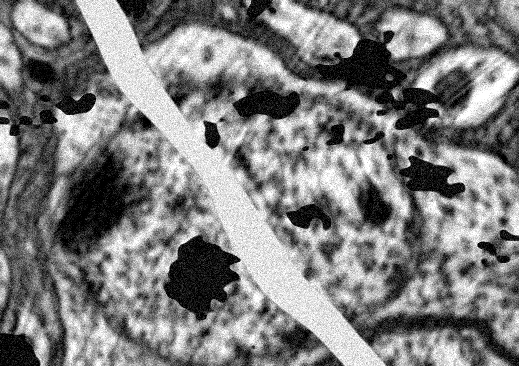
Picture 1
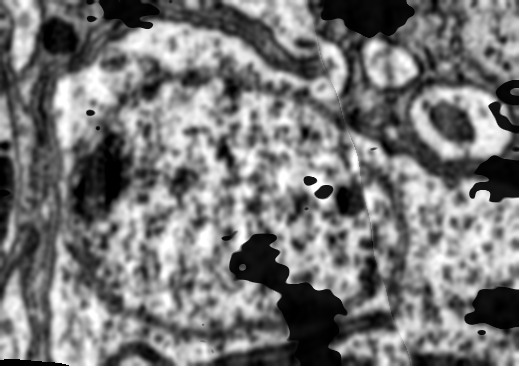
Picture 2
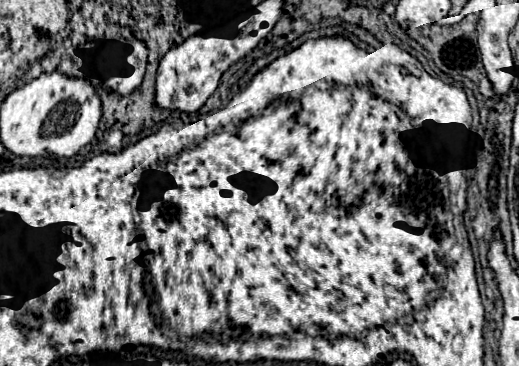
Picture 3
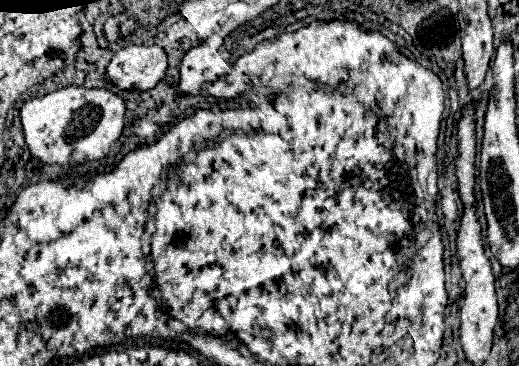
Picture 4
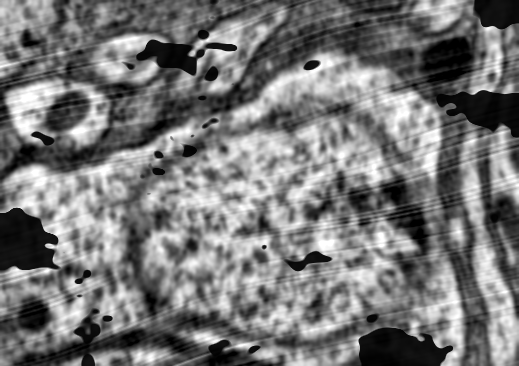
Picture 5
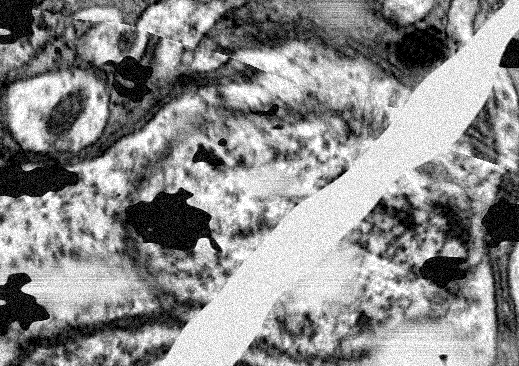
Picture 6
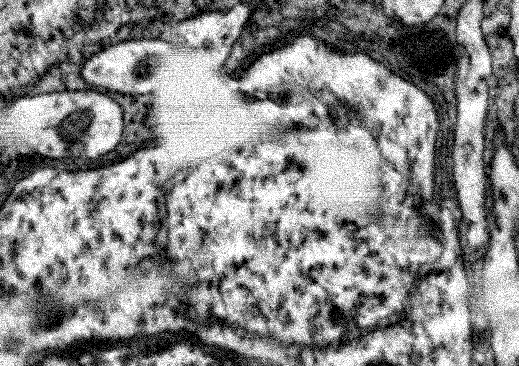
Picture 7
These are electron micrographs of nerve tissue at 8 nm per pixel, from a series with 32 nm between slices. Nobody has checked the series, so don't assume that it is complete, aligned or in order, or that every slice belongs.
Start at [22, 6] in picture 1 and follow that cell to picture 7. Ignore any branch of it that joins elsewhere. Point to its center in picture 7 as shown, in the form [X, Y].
[413, 3]

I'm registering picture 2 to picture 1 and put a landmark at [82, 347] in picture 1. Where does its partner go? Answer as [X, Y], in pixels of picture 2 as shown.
[68, 329]

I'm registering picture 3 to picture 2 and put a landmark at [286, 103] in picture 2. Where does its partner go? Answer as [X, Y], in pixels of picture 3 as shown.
[231, 135]

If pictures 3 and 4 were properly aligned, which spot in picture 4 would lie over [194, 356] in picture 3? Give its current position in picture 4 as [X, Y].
[197, 353]

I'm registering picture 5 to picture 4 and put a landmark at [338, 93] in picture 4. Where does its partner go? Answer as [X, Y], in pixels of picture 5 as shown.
[349, 113]

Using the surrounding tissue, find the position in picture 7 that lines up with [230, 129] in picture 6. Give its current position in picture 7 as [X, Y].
[252, 146]

